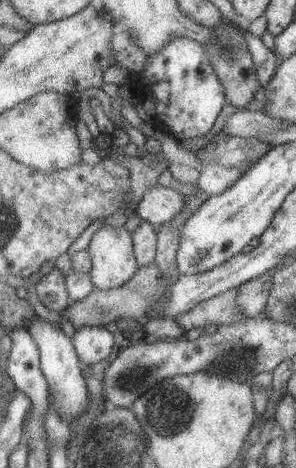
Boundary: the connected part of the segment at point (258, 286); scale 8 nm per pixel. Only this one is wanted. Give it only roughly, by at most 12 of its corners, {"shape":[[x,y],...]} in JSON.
{"shape":[[277,266],[237,289],[235,301],[246,318],[260,317]]}

